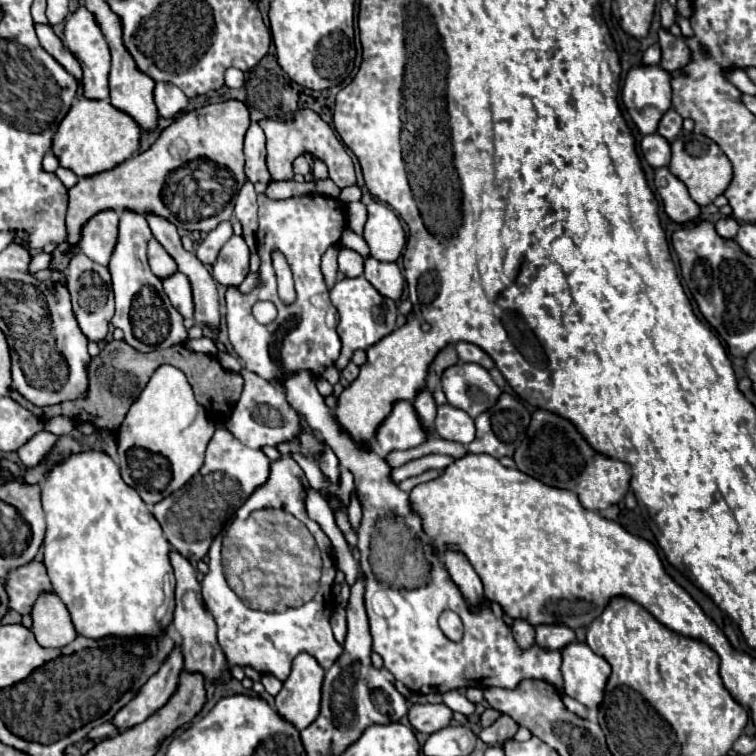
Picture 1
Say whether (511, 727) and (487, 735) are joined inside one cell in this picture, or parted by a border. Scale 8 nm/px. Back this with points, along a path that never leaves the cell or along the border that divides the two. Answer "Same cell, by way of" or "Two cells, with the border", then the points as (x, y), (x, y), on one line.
Same cell, by way of (491, 731)

